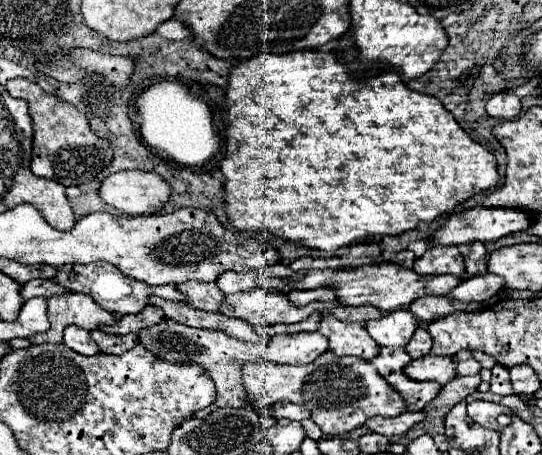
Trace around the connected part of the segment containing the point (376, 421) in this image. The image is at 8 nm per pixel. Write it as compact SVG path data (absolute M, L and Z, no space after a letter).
M404 412L400 416L394 418L384 418L384 416L376 416L376 418L368 418L368 422L364 424L370 432L382 434L382 436L396 436L396 434L404 434L408 432L414 424L424 420L424 412Z

